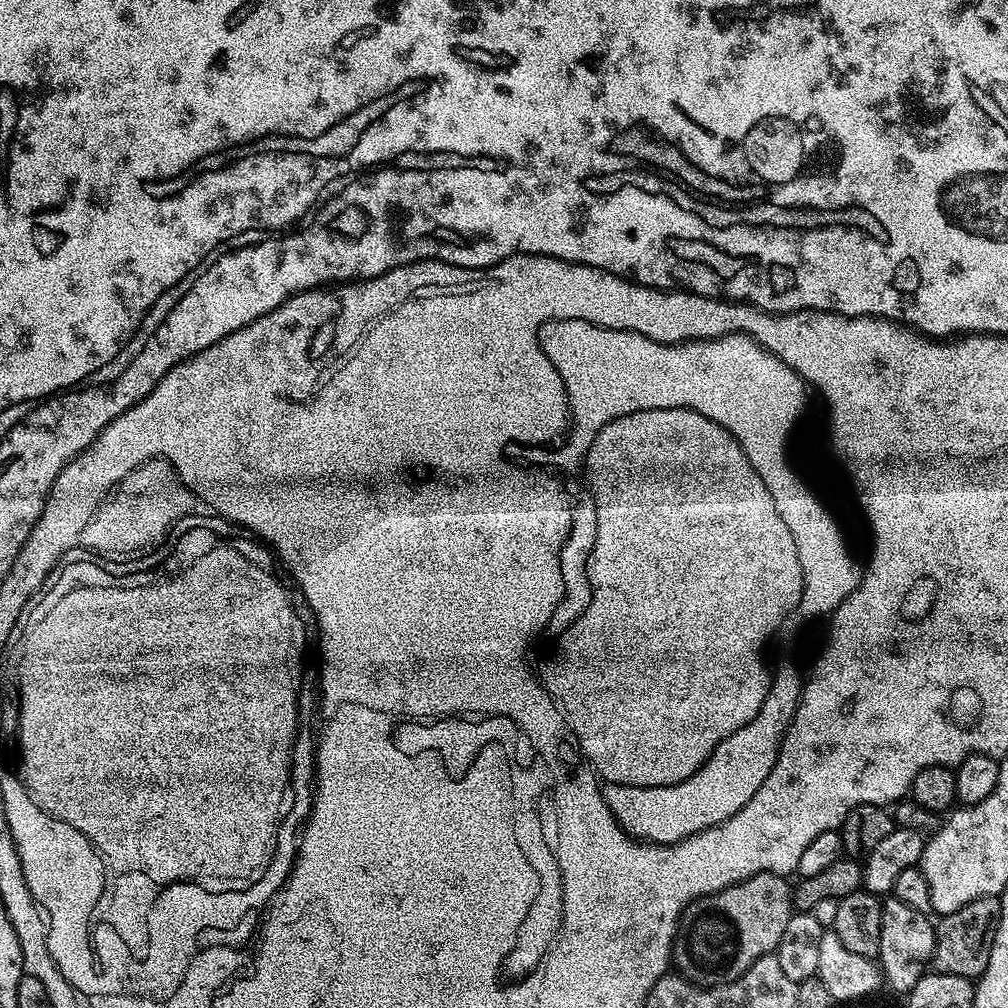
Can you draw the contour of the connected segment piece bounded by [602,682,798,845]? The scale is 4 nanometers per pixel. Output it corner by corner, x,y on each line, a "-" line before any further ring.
786,682
782,686
769,687
764,705
758,710
754,719
734,734
730,734
730,738
721,742
712,751
708,761
690,778
677,784
658,786
657,788
605,783
602,793
606,806
629,836
650,844
677,844
679,840
685,840
688,836
726,822
726,818
738,814
738,810
742,810
742,806
746,806
746,802
750,802
750,798
754,798
754,794
758,794
758,786
762,786
762,782
766,782
770,770
775,766
777,758
780,757
780,743
784,741
784,733
792,725
797,707
798,694
791,682

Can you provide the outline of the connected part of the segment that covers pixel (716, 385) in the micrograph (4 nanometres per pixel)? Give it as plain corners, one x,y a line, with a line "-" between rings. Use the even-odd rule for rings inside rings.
548,320
538,333
540,348
550,358
552,371
558,377
559,387
568,401
572,416
573,445
580,446
591,441
604,427
626,414
655,408
689,408
702,414
716,424
722,425
740,443
754,470
770,490
782,522
794,538
798,558
802,556
851,556
853,549
846,536
836,540
820,540
820,532
812,532
812,516
792,516
788,508
788,492
792,492
792,476
784,468
784,432
788,424
796,420
796,412
802,406
800,383
792,376
792,368
772,352
767,352
757,340
748,336
720,336
717,340
690,340
683,344
654,342
637,332
617,328
603,328
585,320

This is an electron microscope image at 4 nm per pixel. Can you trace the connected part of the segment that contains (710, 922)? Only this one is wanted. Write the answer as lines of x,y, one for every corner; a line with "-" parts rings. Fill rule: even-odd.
759,872
750,878
740,880
737,884
731,884
729,888
723,888
717,892
711,892
709,896
700,896
696,900
692,900
689,904
684,905
684,913
680,915
676,926
676,936
672,941
672,958
671,963
674,965
675,971
683,976
686,980
691,980
693,984
699,984
706,988
713,988
719,984
729,984
738,979
742,974
746,974
746,970
750,970
750,966
754,966
754,962
758,962
758,958
775,953
777,946
782,938
782,930
786,930
786,922
790,922
790,918
794,915
794,892
790,887
789,881
782,876
776,876
772,872

